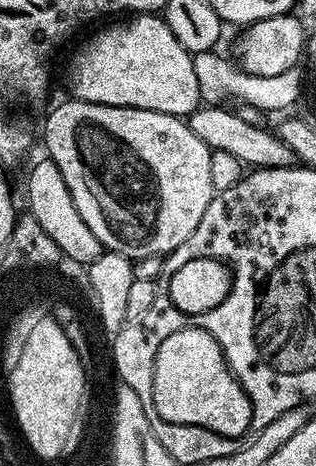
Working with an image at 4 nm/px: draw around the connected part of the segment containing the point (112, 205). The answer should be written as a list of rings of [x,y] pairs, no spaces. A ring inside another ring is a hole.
[[[70,100],[63,102],[60,106],[55,106],[51,110],[51,115],[47,118],[47,123],[43,126],[43,138],[47,141],[46,152],[49,158],[56,162],[57,168],[61,170],[64,176],[65,184],[68,185],[70,196],[73,198],[73,204],[85,224],[89,226],[94,236],[100,241],[106,249],[124,254],[126,258],[138,260],[141,258],[157,258],[166,256],[175,250],[181,243],[193,232],[197,224],[201,221],[201,216],[205,213],[205,208],[209,207],[209,202],[216,193],[215,174],[211,171],[211,158],[213,151],[209,149],[193,132],[188,128],[186,121],[182,117],[174,114],[162,114],[152,110],[142,110],[132,106],[106,106],[96,102],[80,102]]]

